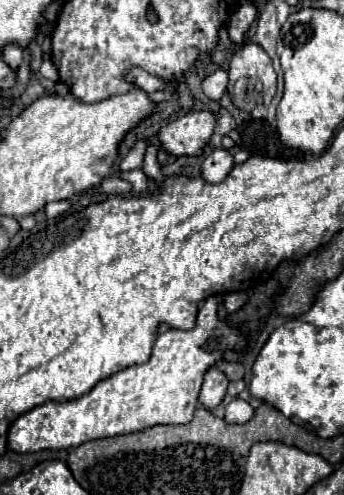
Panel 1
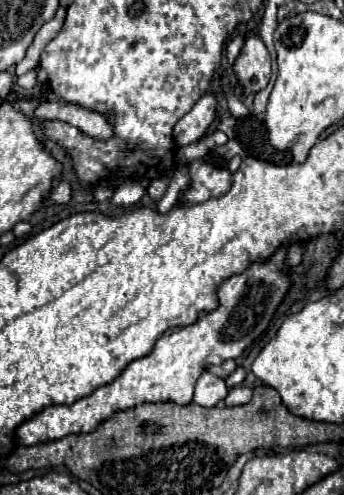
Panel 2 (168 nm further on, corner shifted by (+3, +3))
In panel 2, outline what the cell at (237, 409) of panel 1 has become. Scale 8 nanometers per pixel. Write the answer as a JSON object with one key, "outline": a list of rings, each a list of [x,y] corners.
{"outline":[[[234,386],[232,390],[230,390],[230,394],[226,396],[226,404],[246,404],[246,402],[250,402],[252,400],[252,390],[250,388],[244,388],[244,386]]]}

